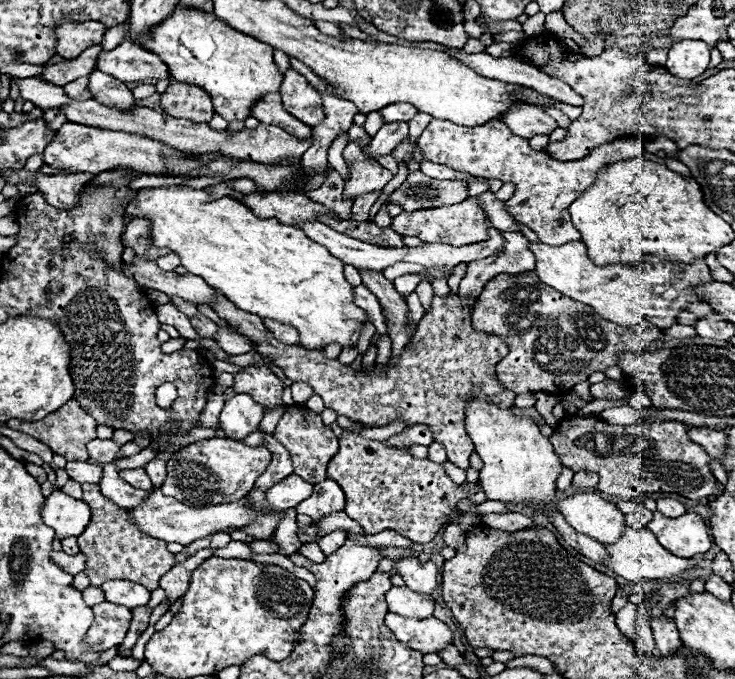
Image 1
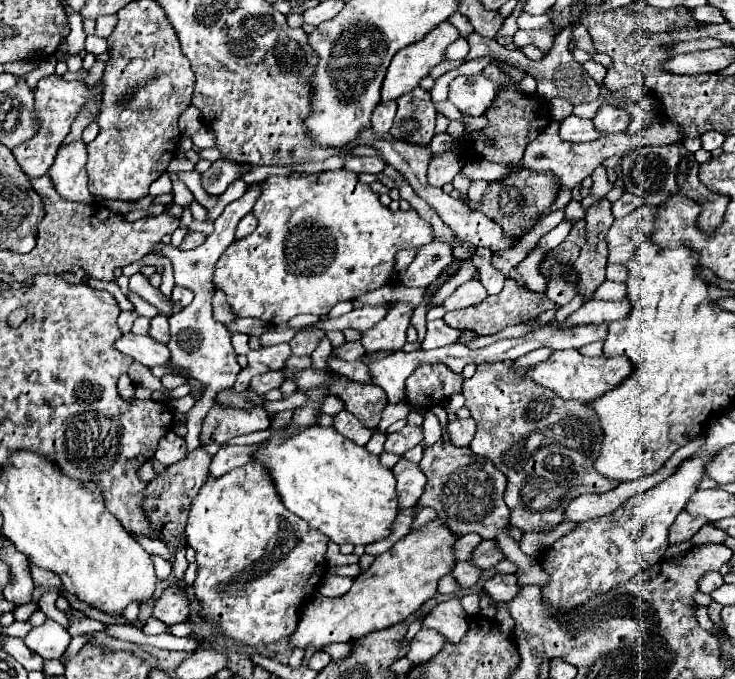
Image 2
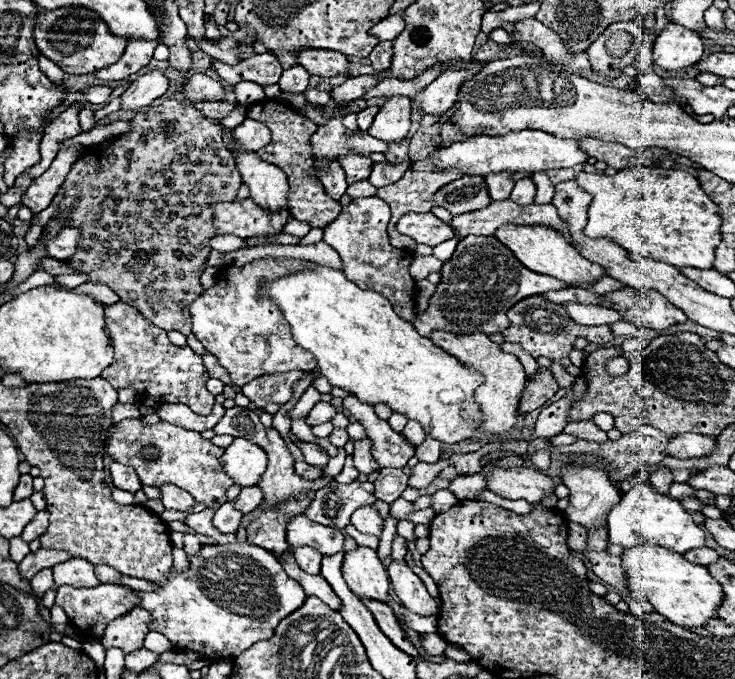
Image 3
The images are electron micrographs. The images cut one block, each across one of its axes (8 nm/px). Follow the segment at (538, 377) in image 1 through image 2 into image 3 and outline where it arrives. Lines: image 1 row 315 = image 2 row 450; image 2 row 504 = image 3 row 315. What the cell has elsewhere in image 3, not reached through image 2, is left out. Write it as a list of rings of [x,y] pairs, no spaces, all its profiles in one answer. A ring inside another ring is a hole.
[[[530,296],[530,298],[520,300],[516,306],[512,306],[508,310],[508,318],[510,318],[510,328],[506,328],[502,332],[506,342],[516,342],[526,352],[530,352],[530,356],[534,356],[534,358],[546,356],[546,358],[552,358],[552,360],[560,362],[562,366],[570,364],[568,352],[572,350],[572,344],[574,344],[576,338],[586,338],[588,342],[594,342],[594,344],[604,344],[604,342],[614,340],[614,334],[610,332],[608,324],[602,324],[602,326],[576,324],[574,320],[568,318],[562,304],[546,302],[540,296]]]

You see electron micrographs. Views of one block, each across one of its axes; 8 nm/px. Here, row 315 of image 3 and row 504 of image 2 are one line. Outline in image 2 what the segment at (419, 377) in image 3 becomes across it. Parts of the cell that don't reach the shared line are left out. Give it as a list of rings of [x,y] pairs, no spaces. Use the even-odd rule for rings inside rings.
[[[290,424],[274,430],[268,440],[260,444],[260,448],[252,454],[254,462],[260,462],[266,472],[270,474],[282,504],[308,522],[310,528],[320,530],[336,544],[370,544],[390,534],[390,524],[398,514],[396,506],[396,480],[388,468],[384,468],[378,460],[378,456],[372,456],[366,452],[364,446],[358,446],[356,442],[344,438],[334,430],[334,426],[320,426],[312,424],[308,428],[302,428],[298,434],[286,434],[290,432]]]

